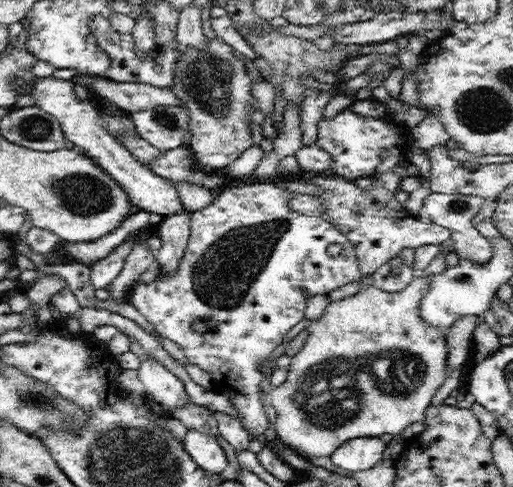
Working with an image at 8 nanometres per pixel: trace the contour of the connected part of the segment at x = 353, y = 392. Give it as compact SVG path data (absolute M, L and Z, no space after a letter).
M450 241L439 246L428 266L400 292L387 293L371 285L353 296L330 301L322 316L314 320L305 318L304 346L291 358L286 381L268 397L268 410L278 438L308 459L316 456L331 458L352 439L400 435L408 426L424 419L426 408L449 376L450 368L447 336L437 324L422 316L421 304L430 292L433 280L449 269L446 260L450 252L454 252Z

